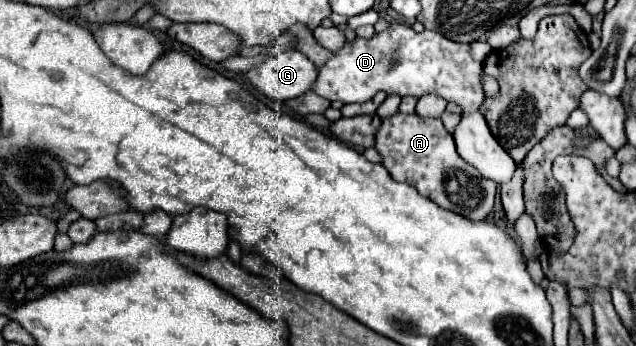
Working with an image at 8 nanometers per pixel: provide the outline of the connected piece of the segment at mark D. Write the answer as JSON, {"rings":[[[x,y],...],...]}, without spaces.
{"rings":[[[390,24],[388,30],[374,34],[368,40],[356,38],[352,44],[346,42],[344,48],[338,50],[318,70],[318,78],[312,90],[330,102],[340,100],[344,104],[366,102],[380,90],[386,94],[414,98],[436,94],[446,102],[458,104],[462,108],[462,114],[470,114],[476,112],[486,100],[482,76],[484,64],[472,58],[470,44],[448,40],[432,30],[416,34],[406,24]]]}

